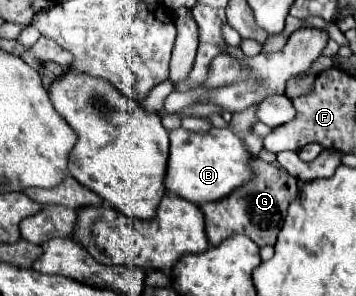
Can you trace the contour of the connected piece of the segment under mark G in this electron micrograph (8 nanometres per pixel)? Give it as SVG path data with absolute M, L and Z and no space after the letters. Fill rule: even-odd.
M261 159L253 161L253 169L255 177L247 185L243 185L243 189L235 189L229 197L221 201L199 205L205 213L205 231L211 245L219 245L231 235L247 235L259 247L275 245L277 233L287 215L287 205L291 203L291 199L297 197L297 179L289 175L283 167L275 167Z

